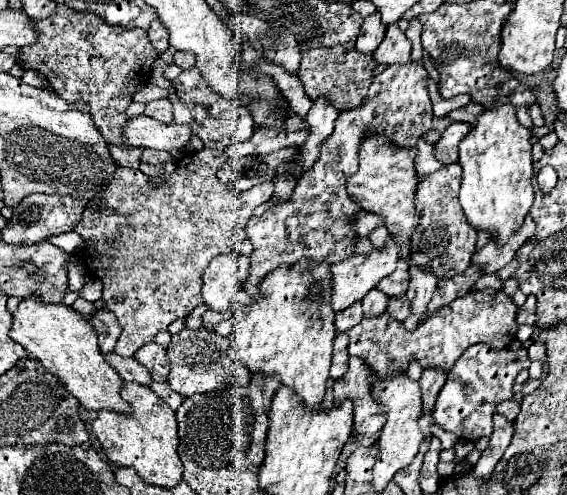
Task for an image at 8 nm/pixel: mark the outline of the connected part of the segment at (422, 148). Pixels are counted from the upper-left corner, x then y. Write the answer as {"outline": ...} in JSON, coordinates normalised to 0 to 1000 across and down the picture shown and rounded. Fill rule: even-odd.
{"outline":[[[739,279],[735,303],[739,307],[735,307],[735,323],[732,323],[732,343],[735,343],[739,356],[753,356],[757,347],[767,347],[767,343],[774,343],[781,335],[771,319],[764,319],[764,291]]]}

